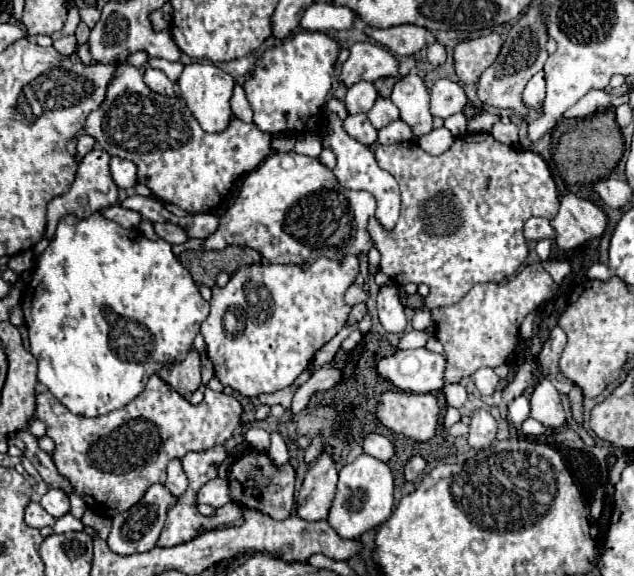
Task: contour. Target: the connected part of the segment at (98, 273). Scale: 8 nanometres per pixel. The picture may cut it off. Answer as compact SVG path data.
M93 213L89 219L77 219L73 215L61 219L61 223L57 225L55 239L49 243L49 247L37 259L37 265L35 265L35 271L33 271L29 287L23 289L21 309L25 313L25 323L27 323L27 329L29 329L31 355L39 363L39 383L45 385L71 413L81 415L81 417L107 415L107 413L111 413L115 409L125 407L129 401L133 401L145 389L145 383L147 383L147 379L151 375L159 373L159 369L169 365L169 363L185 359L185 355L193 347L193 339L199 333L201 323L209 315L209 303L201 297L201 293L199 293L197 285L193 283L189 271L171 253L171 245L167 241L163 241L163 239L149 241L139 231L123 229L121 225L101 217L101 213Z

